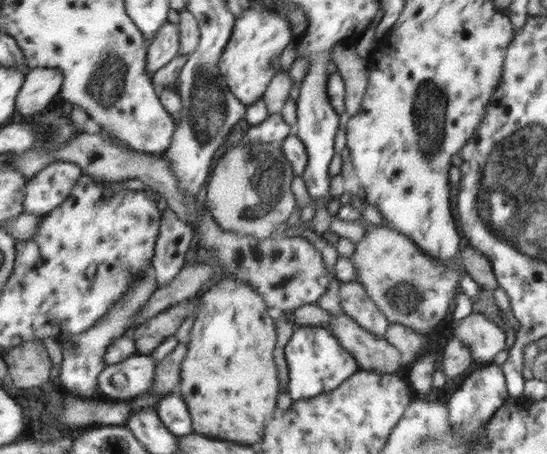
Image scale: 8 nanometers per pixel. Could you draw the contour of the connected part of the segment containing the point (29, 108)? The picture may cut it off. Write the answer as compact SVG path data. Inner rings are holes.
M59 68L32 69L19 91L18 113L25 121L52 107L51 102L64 87L64 72Z

